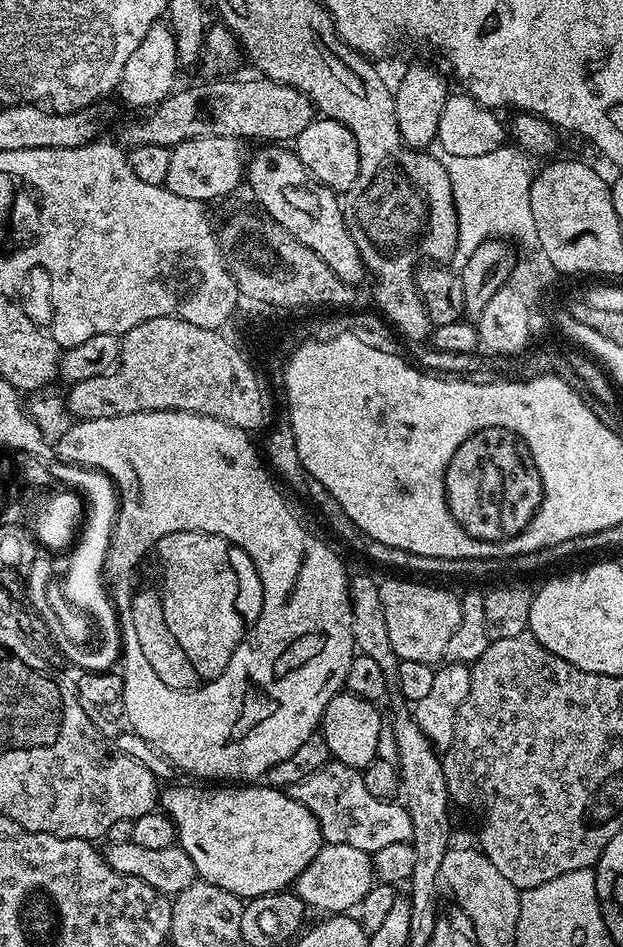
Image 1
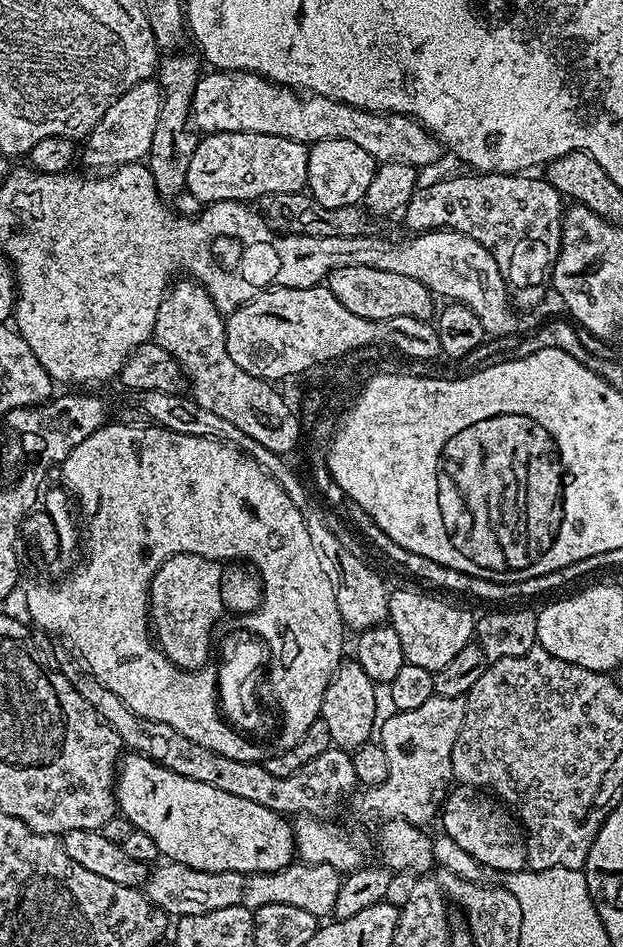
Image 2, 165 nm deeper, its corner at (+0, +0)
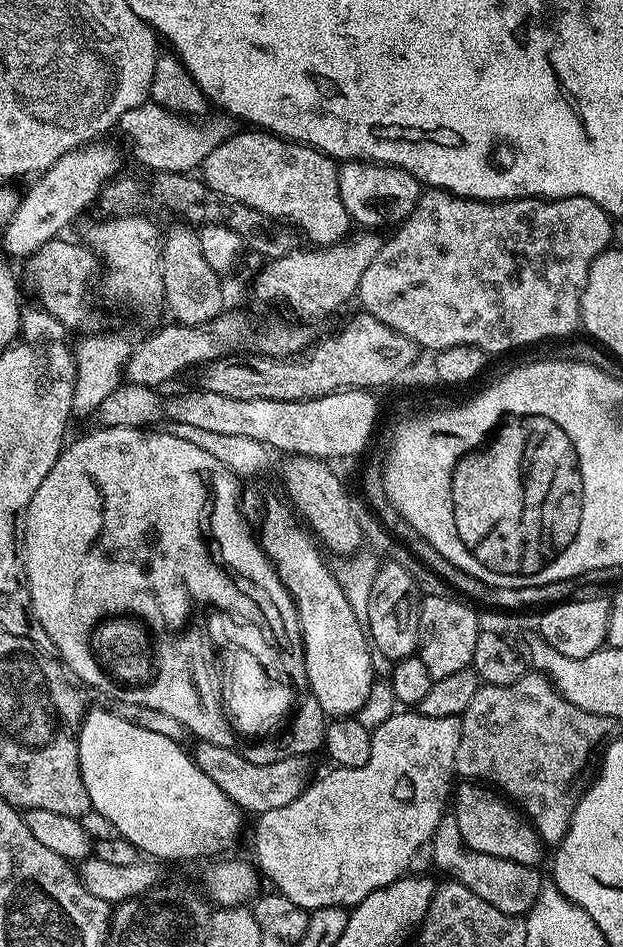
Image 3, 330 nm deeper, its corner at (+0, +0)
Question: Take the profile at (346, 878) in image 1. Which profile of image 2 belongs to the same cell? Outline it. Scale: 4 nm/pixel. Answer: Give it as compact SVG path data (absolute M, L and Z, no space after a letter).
M172 861L159 863L156 867L151 869L145 880L145 896L149 903L174 918L210 913L229 906L242 906L256 911L275 903L301 907L318 918L326 918L331 915L337 901L342 879L341 873L329 864L303 862L293 862L280 871L272 872L198 871Z

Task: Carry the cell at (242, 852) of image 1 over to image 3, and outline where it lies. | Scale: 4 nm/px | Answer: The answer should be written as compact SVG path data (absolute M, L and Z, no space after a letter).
M89 707L85 711L76 741L80 773L82 782L86 782L86 794L90 794L91 811L102 814L102 818L110 818L117 833L130 841L145 857L159 862L212 856L230 847L239 838L240 809L230 798L226 798L226 794L222 794L222 790L218 790L218 786L214 786L214 782L210 782L210 778L206 778L206 774L202 774L183 743L142 730L107 707Z

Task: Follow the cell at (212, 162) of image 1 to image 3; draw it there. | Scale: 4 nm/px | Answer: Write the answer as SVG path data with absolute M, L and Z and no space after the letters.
M259 130L244 131L248 132L237 131L217 148L210 150L202 165L204 183L225 200L258 210L265 218L275 218L280 222L293 220L315 245L327 246L343 241L347 237L344 235L348 232L350 221L338 194L337 165L329 157L304 144L294 144Z

